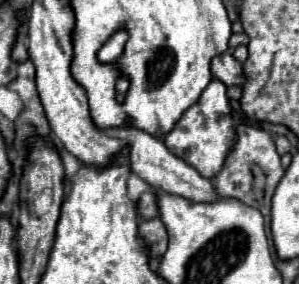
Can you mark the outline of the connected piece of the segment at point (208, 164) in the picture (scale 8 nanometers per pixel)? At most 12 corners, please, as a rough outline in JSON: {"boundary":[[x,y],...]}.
{"boundary":[[219,80],[163,138],[177,158],[213,178],[235,142]]}

